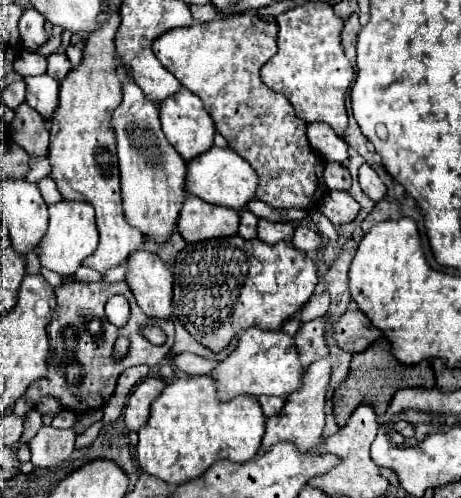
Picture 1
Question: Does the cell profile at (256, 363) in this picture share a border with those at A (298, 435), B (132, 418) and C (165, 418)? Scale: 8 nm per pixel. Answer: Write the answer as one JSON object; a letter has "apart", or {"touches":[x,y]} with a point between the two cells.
{"A":{"touches":[301,384]},"B":"apart","C":{"touches":[232,397]}}

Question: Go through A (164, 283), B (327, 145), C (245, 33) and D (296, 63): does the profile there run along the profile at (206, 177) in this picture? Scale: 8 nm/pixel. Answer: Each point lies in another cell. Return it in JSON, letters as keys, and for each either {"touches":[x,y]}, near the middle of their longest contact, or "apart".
{"A":"apart","B":"apart","C":{"touches":[249,165]},"D":"apart"}

